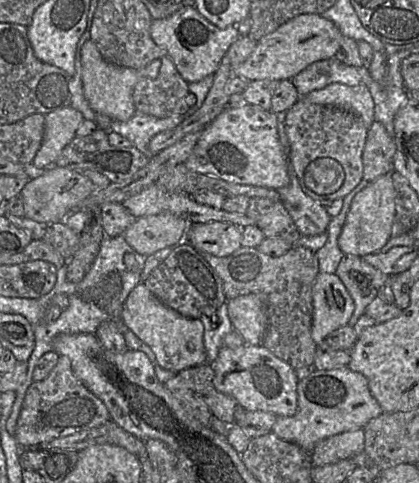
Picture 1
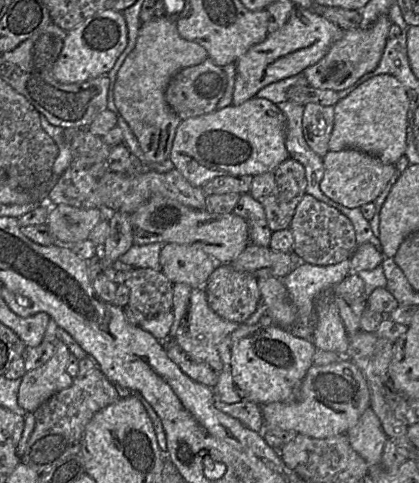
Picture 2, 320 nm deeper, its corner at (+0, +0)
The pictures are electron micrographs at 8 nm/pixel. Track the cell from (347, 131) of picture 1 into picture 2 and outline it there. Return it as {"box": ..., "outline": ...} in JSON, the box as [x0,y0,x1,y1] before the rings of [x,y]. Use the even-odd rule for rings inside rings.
{"box":[320,148,396,208],"outline":[[[353,148],[329,150],[322,159],[324,176],[320,183],[321,191],[347,208],[360,208],[365,204],[374,203],[396,173],[394,165],[386,164],[376,156]]]}

